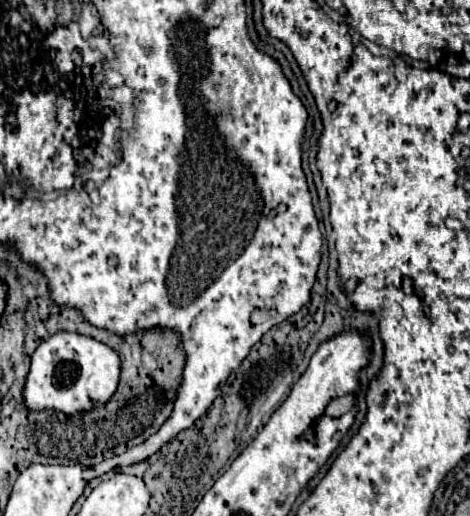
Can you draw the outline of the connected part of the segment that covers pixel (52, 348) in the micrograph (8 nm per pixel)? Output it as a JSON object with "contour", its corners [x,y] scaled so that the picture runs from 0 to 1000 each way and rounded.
{"contour":[[[121,643],[104,659],[87,663],[83,674],[66,690],[66,713],[49,748],[49,783],[66,798],[87,795],[117,795],[134,802],[160,802],[160,798],[194,798],[240,767],[253,740],[253,690],[240,674],[160,643]]]}

